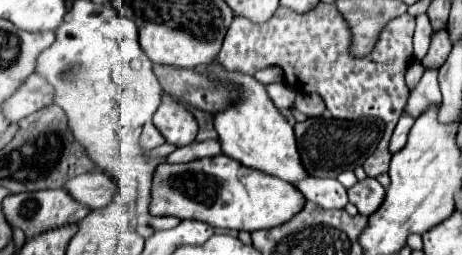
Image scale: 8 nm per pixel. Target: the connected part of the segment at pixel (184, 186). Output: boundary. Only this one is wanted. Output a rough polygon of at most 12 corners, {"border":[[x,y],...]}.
{"border":[[227,155],[153,171],[149,215],[257,231],[305,197]]}

